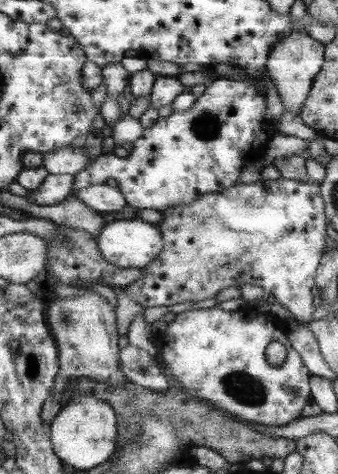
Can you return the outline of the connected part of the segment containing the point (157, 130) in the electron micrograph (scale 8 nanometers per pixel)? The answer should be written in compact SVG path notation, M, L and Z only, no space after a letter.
M216 77L213 81L206 85L204 94L195 100L193 107L190 107L189 111L174 111L167 118L159 117L153 126L144 128L143 135L137 139L137 141L134 141L134 148L127 157L124 158L112 154L107 156L100 155L92 162L89 162L87 168L77 172L74 175L71 196L74 197L75 193L78 193L80 189L85 189L91 185L105 184L107 179L115 179L115 181L118 182L118 190L122 193L122 197L125 201L127 201L127 205L136 208L137 210L153 209L157 212L163 212L163 210L173 208L173 206L189 205L189 203L199 200L199 198L205 196L206 193L222 193L225 189L229 189L230 187L237 185L240 179L239 176L241 175L241 171L243 171L247 165L251 165L252 163L255 163L255 161L262 159L261 155L266 153L265 145L267 145L267 141L269 141L269 139L271 139L271 135L269 135L269 121L267 121L267 109L265 109L265 99L263 99L263 95L261 95L261 93L257 91L257 88L249 82Z

